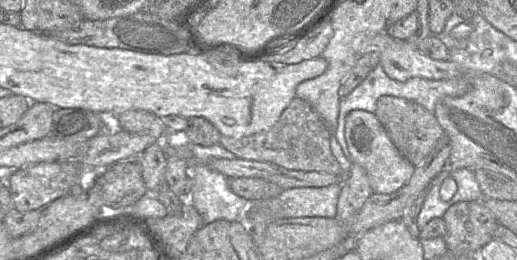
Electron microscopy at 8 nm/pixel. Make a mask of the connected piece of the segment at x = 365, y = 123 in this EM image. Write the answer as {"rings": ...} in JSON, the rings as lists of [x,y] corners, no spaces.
{"rings":[[[364,110],[349,112],[345,120],[345,139],[352,163],[365,169],[373,193],[394,193],[414,174],[416,167],[398,151],[374,113]]]}

